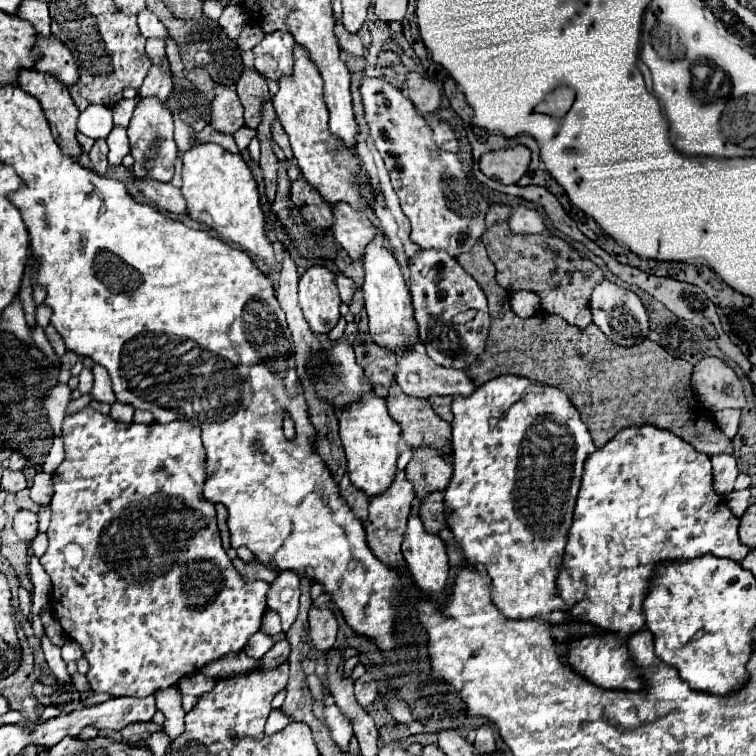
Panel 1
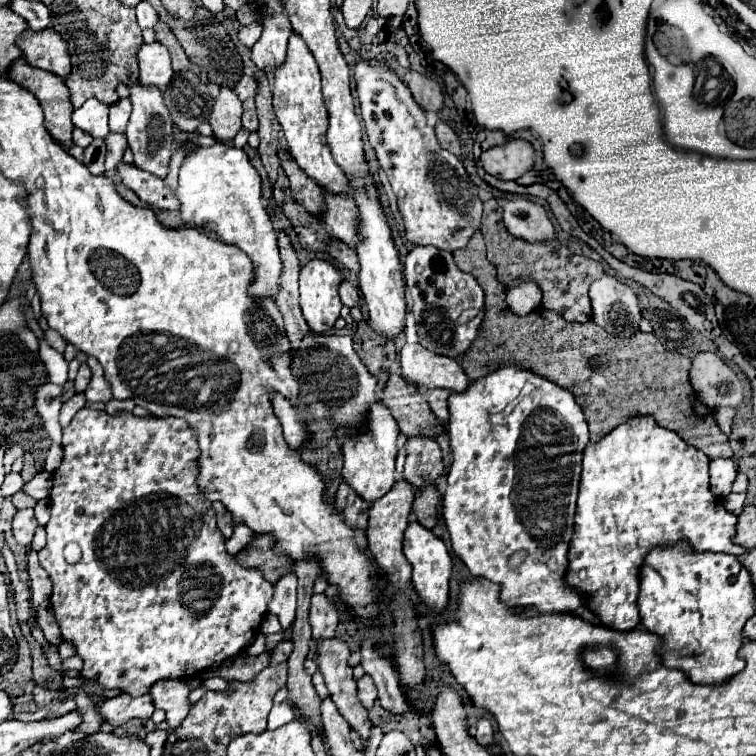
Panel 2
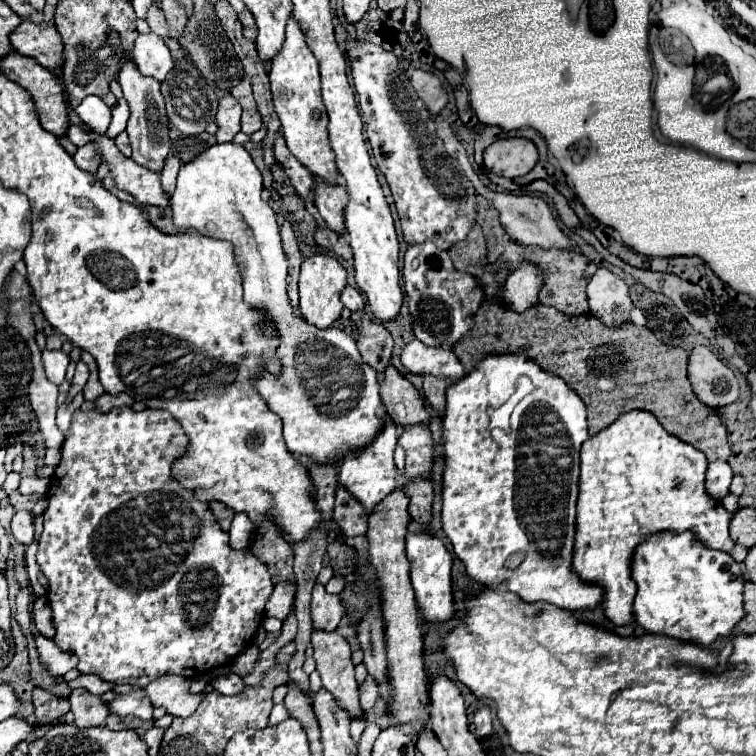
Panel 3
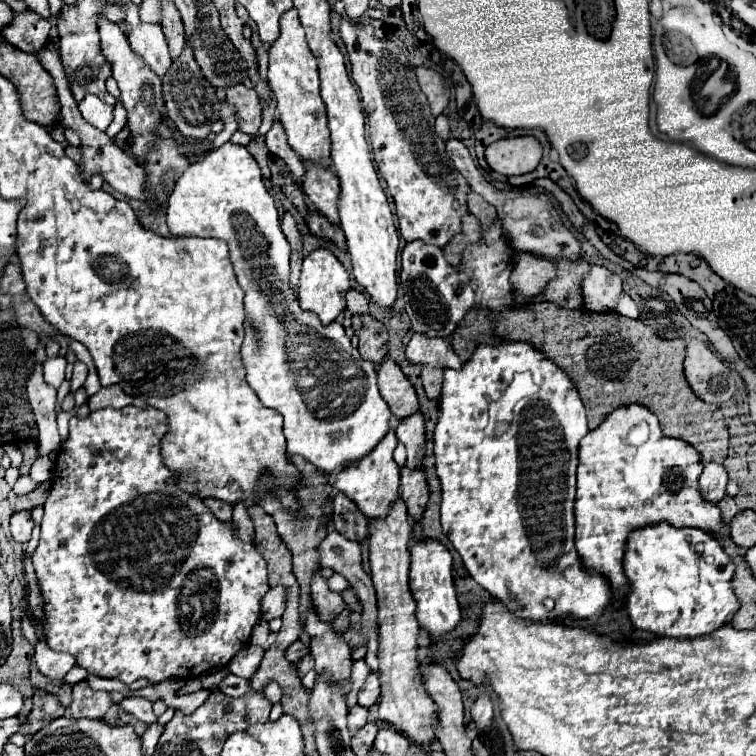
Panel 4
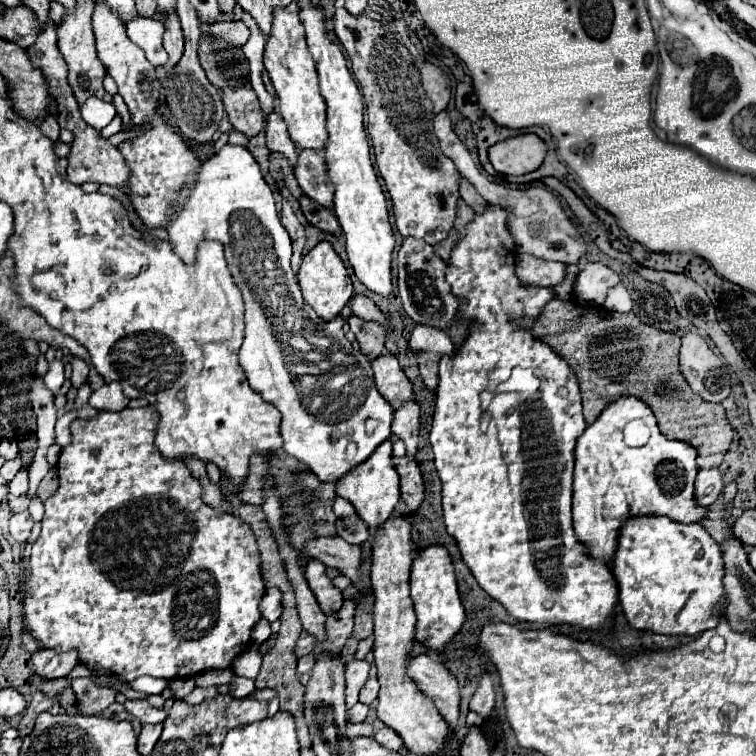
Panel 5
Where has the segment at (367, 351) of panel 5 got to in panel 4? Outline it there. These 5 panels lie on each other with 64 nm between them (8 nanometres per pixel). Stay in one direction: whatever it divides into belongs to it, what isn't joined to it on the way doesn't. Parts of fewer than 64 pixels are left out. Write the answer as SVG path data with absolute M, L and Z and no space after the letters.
M352 316L352 328L360 338L360 356L378 366L388 354L389 335L382 324L372 324L370 316Z

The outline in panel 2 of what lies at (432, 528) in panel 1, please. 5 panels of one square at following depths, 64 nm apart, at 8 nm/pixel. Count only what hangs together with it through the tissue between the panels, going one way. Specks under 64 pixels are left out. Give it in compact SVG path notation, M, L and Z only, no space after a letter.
M426 486L418 492L414 504L412 504L412 512L416 514L418 522L432 530L438 524L438 506L440 506L440 492L436 490L436 486Z

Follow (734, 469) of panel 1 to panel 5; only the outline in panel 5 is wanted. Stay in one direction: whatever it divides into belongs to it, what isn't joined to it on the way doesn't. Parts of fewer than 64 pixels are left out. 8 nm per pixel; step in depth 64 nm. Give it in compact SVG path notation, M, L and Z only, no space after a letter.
M710 468L710 470L700 470L696 476L696 500L702 506L710 506L724 490L724 482L722 482L722 474L718 468Z

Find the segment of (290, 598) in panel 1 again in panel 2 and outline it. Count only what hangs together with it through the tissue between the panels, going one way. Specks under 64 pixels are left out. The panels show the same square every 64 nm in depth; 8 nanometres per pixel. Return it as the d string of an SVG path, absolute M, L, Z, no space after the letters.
M288 572L274 584L274 596L268 604L268 612L280 618L282 628L290 628L296 616L296 574Z

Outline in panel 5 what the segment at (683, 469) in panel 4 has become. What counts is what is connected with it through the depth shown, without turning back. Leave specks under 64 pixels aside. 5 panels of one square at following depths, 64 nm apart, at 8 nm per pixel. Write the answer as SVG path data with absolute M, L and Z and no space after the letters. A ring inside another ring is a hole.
M620 398L606 406L598 420L578 438L574 454L574 530L578 542L596 560L612 564L620 528L628 518L668 516L674 522L692 524L708 516L708 508L698 506L694 500L696 450L686 442L668 440L658 430L654 412L638 398ZM632 422L638 422L636 430L650 432L644 446L632 448L624 442L624 430L632 430Z

